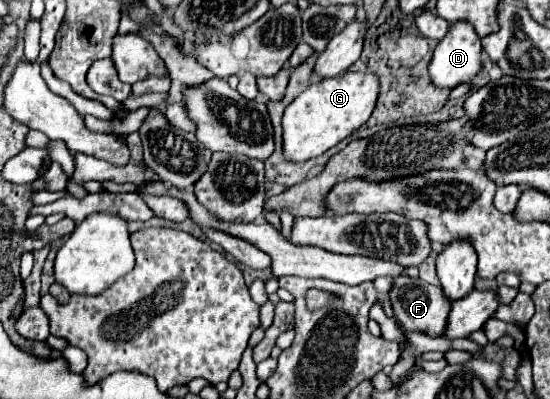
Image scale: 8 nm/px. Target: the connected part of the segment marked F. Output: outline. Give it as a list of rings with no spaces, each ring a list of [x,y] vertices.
[[[400,274],[398,278],[394,278],[394,284],[388,292],[388,298],[390,298],[392,310],[394,310],[394,318],[404,330],[420,330],[428,336],[440,336],[444,332],[450,302],[442,296],[440,286],[428,284],[420,278],[410,278],[406,274]]]

